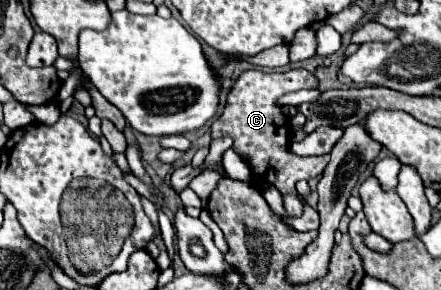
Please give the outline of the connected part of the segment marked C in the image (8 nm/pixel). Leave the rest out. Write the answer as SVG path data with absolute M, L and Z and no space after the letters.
M289 69L285 73L265 73L265 71L243 71L233 85L223 115L211 125L211 139L231 137L233 151L247 159L251 167L251 185L263 189L279 189L283 193L285 213L289 217L299 217L303 213L301 195L295 189L295 183L301 179L313 179L323 173L329 163L329 155L325 157L299 157L291 153L291 121L277 105L277 99L299 91L299 89L317 89L319 81L307 69Z

